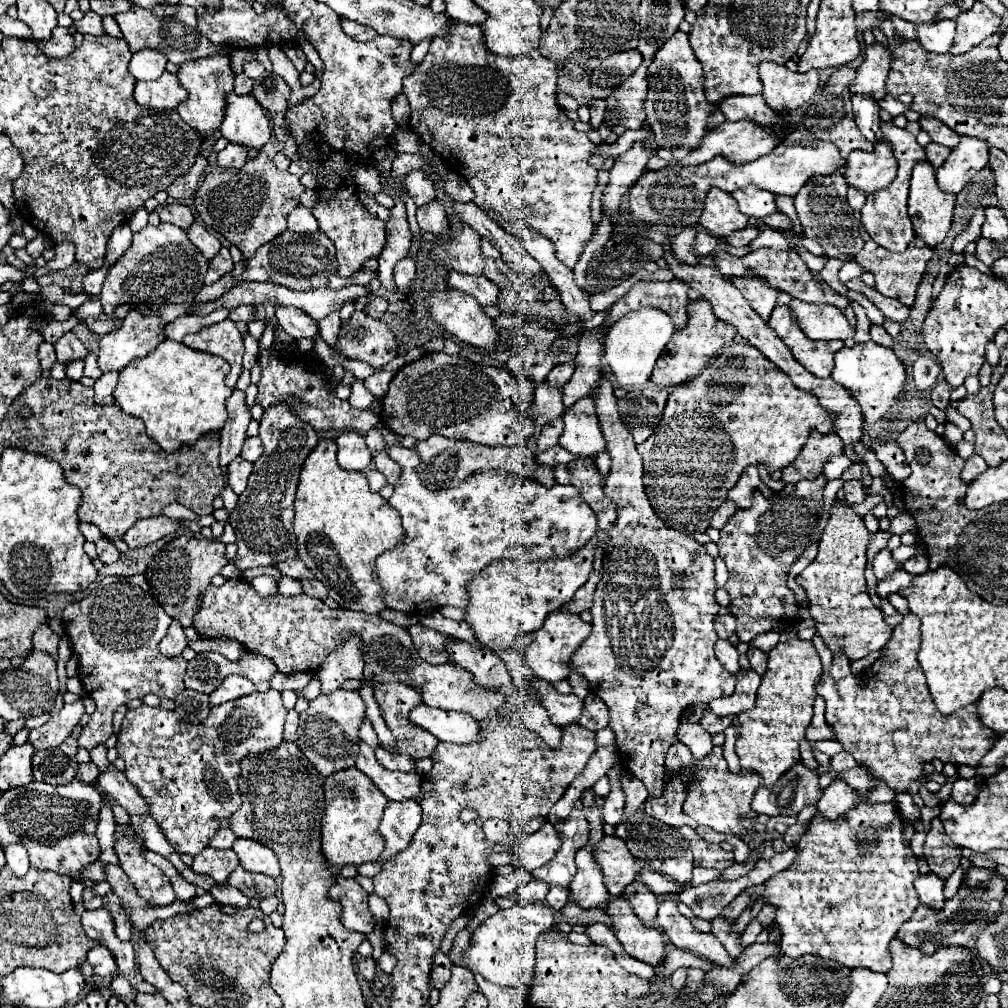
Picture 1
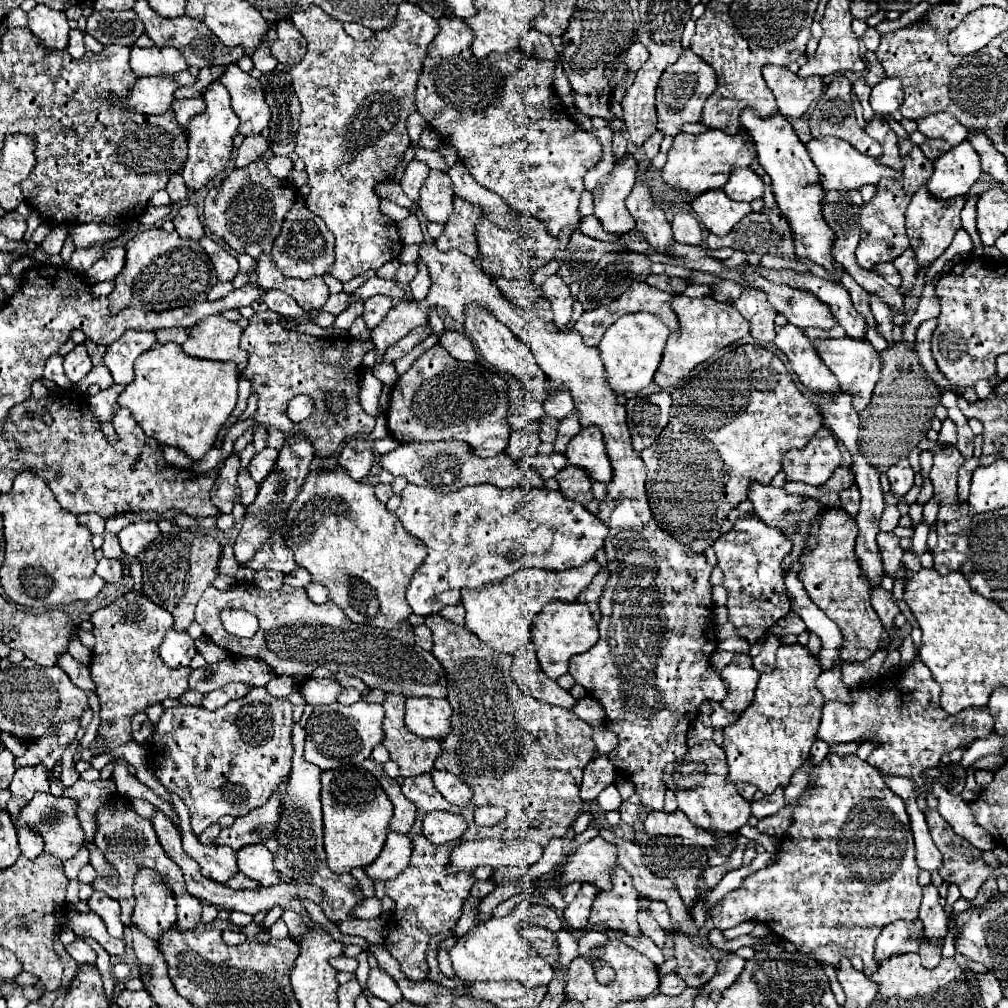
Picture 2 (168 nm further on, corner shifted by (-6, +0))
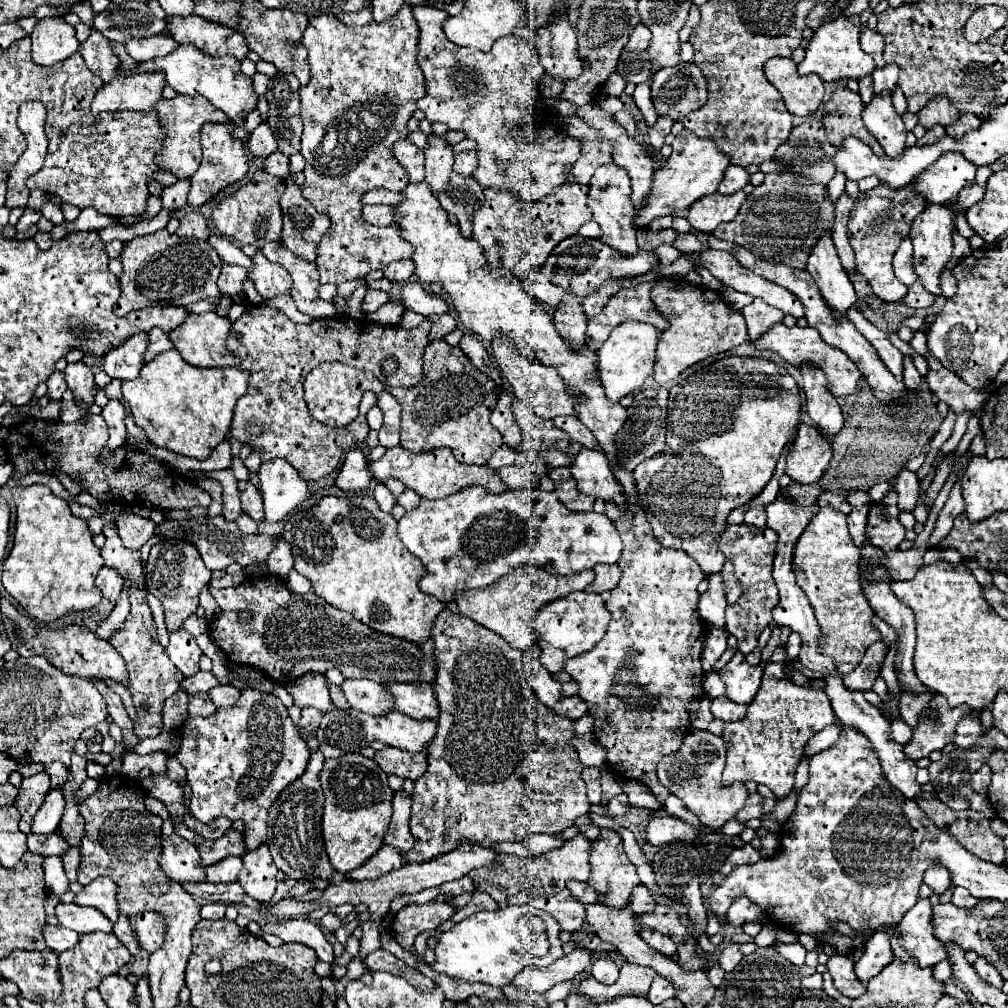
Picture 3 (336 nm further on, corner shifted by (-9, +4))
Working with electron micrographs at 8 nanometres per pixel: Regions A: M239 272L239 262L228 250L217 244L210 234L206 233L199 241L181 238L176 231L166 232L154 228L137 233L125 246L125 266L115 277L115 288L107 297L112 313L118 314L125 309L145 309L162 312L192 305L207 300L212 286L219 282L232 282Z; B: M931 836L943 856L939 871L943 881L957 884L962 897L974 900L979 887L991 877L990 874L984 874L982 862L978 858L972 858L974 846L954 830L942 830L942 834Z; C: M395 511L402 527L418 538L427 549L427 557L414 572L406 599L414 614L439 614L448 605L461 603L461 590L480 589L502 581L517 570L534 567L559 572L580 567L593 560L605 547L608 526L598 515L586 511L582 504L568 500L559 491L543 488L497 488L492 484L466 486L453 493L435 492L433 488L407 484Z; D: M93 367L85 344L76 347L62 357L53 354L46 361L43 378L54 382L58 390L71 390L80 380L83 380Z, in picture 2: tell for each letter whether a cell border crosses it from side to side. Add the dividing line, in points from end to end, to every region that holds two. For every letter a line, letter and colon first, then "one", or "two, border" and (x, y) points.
A: two, border (199, 241), (198, 243), (209, 258), (213, 266), (214, 275), (218, 280)
B: one
C: one
D: two, border (64, 358), (62, 362), (63, 370), (73, 385)

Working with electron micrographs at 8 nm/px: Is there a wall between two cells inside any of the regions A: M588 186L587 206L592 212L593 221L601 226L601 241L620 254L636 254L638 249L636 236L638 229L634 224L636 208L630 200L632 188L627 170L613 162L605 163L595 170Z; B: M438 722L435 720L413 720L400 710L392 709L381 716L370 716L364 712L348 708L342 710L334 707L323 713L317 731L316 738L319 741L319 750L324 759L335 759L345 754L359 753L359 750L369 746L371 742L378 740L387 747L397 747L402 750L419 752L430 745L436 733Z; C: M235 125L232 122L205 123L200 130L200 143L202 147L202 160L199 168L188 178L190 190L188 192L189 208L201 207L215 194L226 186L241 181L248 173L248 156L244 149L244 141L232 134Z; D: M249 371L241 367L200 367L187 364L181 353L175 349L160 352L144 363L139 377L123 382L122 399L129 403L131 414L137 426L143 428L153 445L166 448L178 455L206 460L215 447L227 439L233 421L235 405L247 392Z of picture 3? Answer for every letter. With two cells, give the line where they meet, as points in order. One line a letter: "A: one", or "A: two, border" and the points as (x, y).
A: one
B: one
C: one
D: one

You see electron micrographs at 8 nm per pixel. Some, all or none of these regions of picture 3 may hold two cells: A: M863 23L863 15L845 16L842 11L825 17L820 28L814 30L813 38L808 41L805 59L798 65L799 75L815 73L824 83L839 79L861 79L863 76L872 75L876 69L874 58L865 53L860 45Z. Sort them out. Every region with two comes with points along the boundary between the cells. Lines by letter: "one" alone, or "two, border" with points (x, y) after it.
A: one

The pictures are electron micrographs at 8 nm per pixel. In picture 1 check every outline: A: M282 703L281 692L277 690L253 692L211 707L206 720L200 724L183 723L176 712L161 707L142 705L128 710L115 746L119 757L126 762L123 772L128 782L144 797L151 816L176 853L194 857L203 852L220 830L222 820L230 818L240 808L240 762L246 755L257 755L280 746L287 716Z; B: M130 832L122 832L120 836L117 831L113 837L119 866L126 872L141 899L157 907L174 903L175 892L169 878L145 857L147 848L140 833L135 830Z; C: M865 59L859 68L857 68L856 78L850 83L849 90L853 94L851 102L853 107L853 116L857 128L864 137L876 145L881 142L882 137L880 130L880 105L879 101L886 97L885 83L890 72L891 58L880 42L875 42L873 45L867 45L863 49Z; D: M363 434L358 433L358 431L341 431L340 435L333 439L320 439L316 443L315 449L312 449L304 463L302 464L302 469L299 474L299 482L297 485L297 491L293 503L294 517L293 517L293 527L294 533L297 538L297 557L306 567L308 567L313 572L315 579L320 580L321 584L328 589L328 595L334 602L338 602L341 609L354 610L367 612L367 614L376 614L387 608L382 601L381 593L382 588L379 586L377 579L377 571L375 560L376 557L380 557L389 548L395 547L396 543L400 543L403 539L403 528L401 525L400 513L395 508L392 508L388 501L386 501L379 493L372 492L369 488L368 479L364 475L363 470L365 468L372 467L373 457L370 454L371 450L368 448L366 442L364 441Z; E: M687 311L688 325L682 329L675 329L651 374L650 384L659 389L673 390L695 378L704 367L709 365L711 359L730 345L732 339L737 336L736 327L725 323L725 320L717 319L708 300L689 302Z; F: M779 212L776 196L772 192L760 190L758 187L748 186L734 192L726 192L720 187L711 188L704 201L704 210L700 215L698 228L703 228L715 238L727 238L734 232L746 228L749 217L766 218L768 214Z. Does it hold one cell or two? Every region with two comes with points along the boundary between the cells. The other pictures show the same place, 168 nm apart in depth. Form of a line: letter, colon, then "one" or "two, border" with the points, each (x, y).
A: one
B: one
C: two, border (853, 95), (863, 93), (871, 95), (878, 101)
D: two, border (335, 440), (337, 448), (336, 461), (345, 469), (362, 471)
E: one
F: two, border (731, 192), (738, 209), (748, 217)

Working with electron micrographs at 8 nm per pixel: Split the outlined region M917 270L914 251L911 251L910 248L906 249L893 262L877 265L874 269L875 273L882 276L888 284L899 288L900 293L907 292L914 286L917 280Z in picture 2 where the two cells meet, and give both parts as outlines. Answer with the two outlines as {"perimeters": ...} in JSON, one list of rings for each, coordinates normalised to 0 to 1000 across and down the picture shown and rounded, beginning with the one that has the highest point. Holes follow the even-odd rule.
{"perimeters":[[[[903,246],[899,247],[894,254],[886,258],[886,262],[893,271],[893,275],[895,275],[895,283],[893,283],[892,290],[897,291],[904,288],[910,278],[911,268],[907,249],[904,249]]],[[[886,260],[870,263],[867,269],[872,274],[875,274],[881,282],[884,282],[887,286],[893,287],[893,283],[895,283],[895,275],[893,275],[893,271],[889,267],[889,264],[887,264]]]]}

